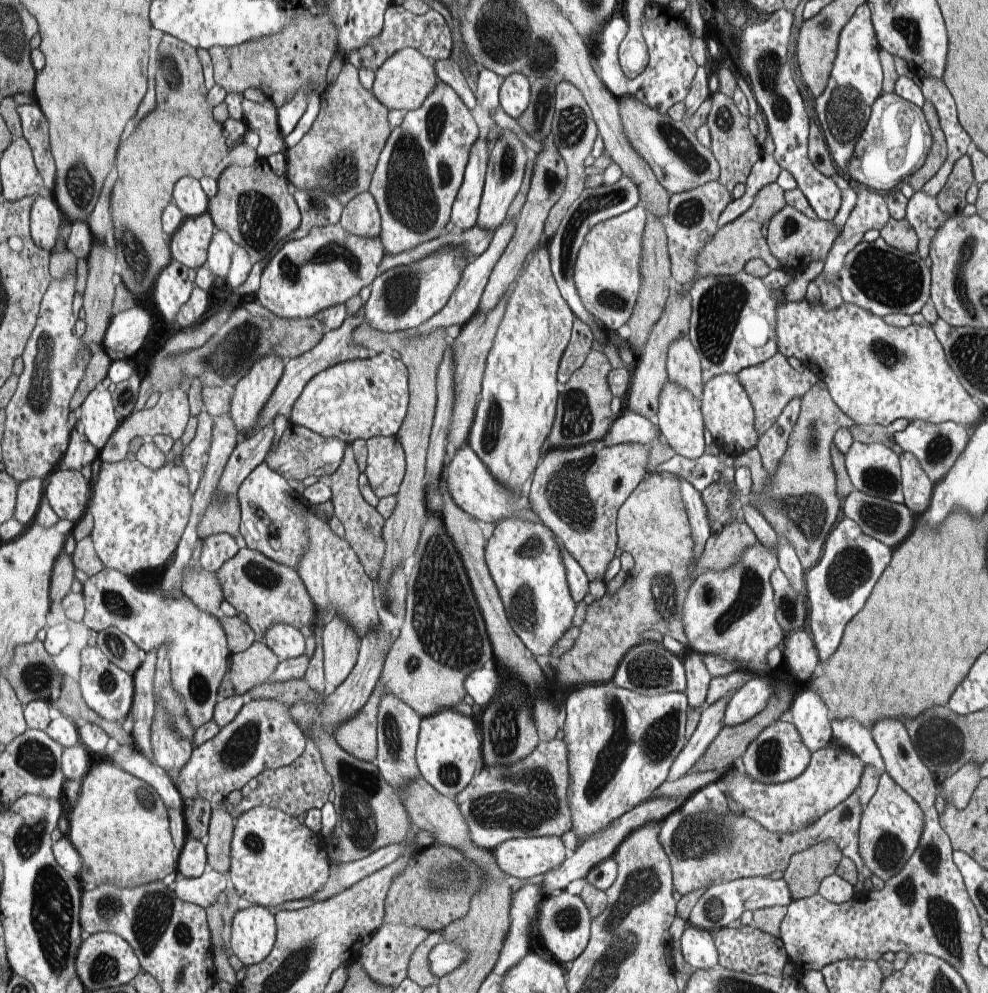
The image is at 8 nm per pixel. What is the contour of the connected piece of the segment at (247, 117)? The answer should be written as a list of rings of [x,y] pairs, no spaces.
[[[248,95],[243,102],[243,121],[250,131],[258,134],[259,157],[285,152],[287,145],[278,128],[279,112],[269,99]]]

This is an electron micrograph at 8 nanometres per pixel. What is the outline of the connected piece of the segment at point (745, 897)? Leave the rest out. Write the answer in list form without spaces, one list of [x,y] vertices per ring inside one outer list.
[[[749,877],[714,884],[708,887],[697,899],[688,918],[688,925],[708,932],[728,927],[728,924],[741,918],[744,911],[756,911],[765,907],[783,905],[788,907],[793,902],[783,879],[772,880],[767,877]]]

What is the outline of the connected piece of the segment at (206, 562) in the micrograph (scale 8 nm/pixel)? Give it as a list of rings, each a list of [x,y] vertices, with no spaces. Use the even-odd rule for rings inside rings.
[[[217,533],[203,538],[199,561],[208,571],[216,573],[226,562],[241,551],[241,543],[227,533]]]

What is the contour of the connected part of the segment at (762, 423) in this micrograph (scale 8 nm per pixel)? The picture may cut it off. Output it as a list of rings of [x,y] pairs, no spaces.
[[[777,353],[769,361],[762,362],[760,365],[743,369],[738,376],[752,398],[757,414],[757,430],[762,435],[774,425],[774,422],[777,422],[777,419],[781,417],[782,410],[790,403],[790,400],[795,397],[801,398],[819,379],[816,372],[811,369],[807,369],[803,373],[796,372],[788,364],[787,357],[781,353]]]

